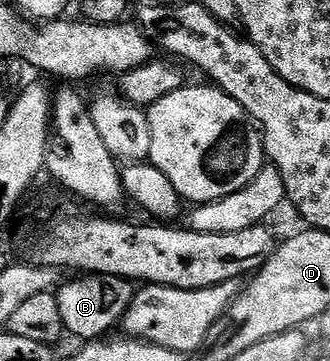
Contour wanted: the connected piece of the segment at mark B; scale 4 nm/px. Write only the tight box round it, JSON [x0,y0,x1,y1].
[55,274,137,342]

